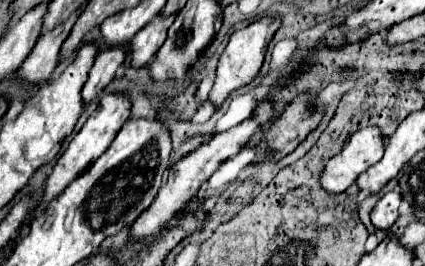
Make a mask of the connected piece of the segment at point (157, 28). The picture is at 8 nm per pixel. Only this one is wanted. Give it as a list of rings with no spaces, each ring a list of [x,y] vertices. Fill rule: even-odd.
[[[154,18],[148,26],[144,26],[144,30],[140,30],[140,34],[136,34],[136,38],[132,38],[132,68],[142,68],[154,58],[158,48],[164,44],[166,32],[172,22],[174,18]]]

